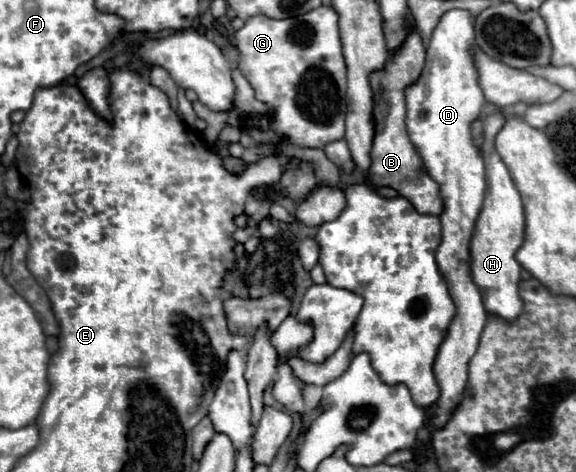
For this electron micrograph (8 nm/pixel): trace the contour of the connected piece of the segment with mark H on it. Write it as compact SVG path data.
M487 105L483 109L483 125L485 125L485 143L483 143L483 159L487 169L487 193L485 205L477 217L477 225L471 237L471 279L481 289L483 305L489 315L497 315L503 321L515 321L523 311L523 301L519 297L519 281L521 281L521 265L515 259L519 245L523 243L523 205L519 191L515 189L507 167L499 161L499 155L493 147L495 133L503 127L503 115L497 105Z

